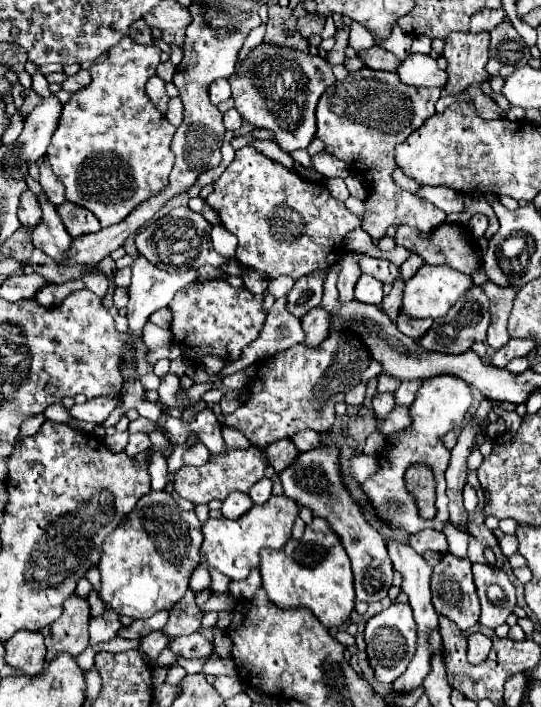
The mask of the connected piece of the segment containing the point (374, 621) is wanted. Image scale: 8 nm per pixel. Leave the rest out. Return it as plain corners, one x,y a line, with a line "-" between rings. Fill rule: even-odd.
392,603
382,613
370,617
366,623
364,639
376,679
382,683
396,681
406,671
412,655
416,653
416,621
412,619
412,607
408,607
408,603

